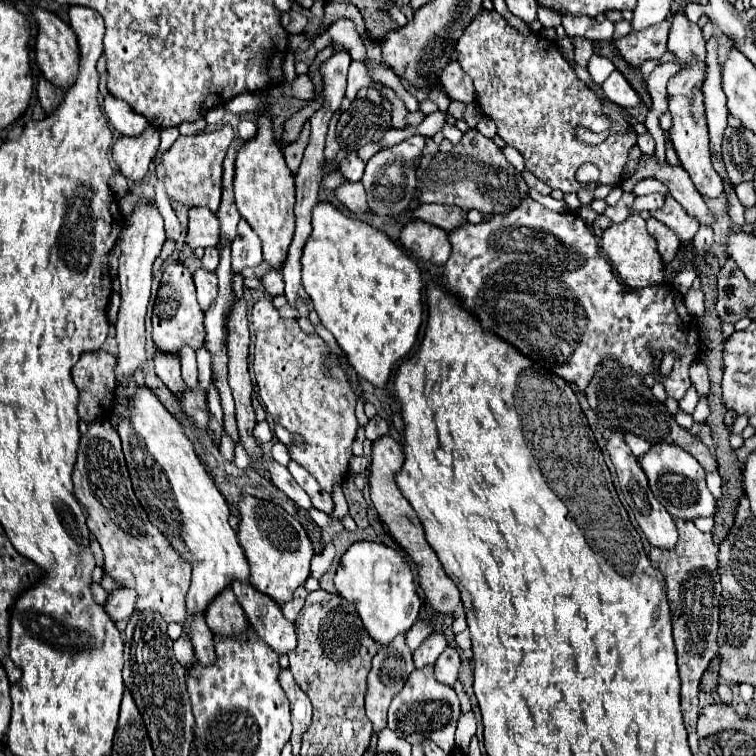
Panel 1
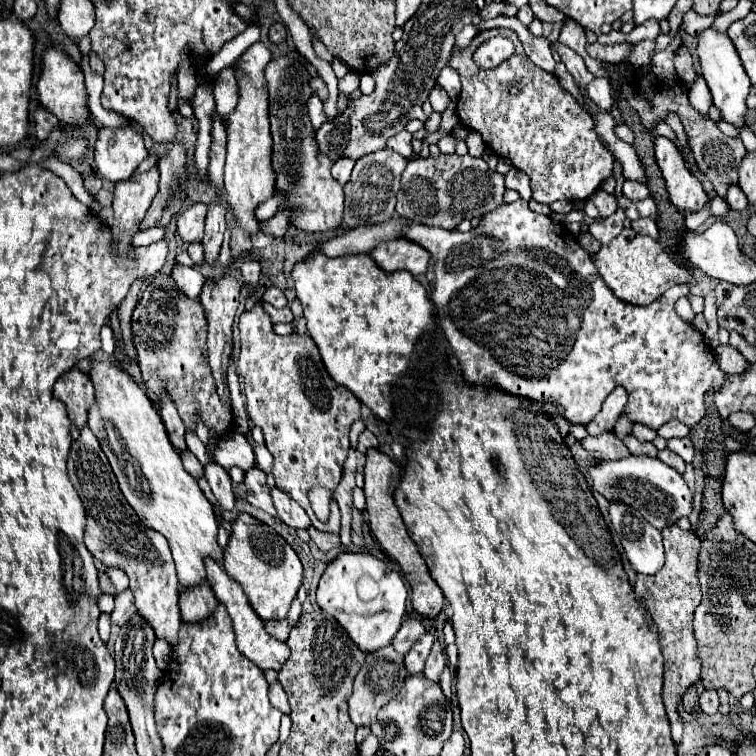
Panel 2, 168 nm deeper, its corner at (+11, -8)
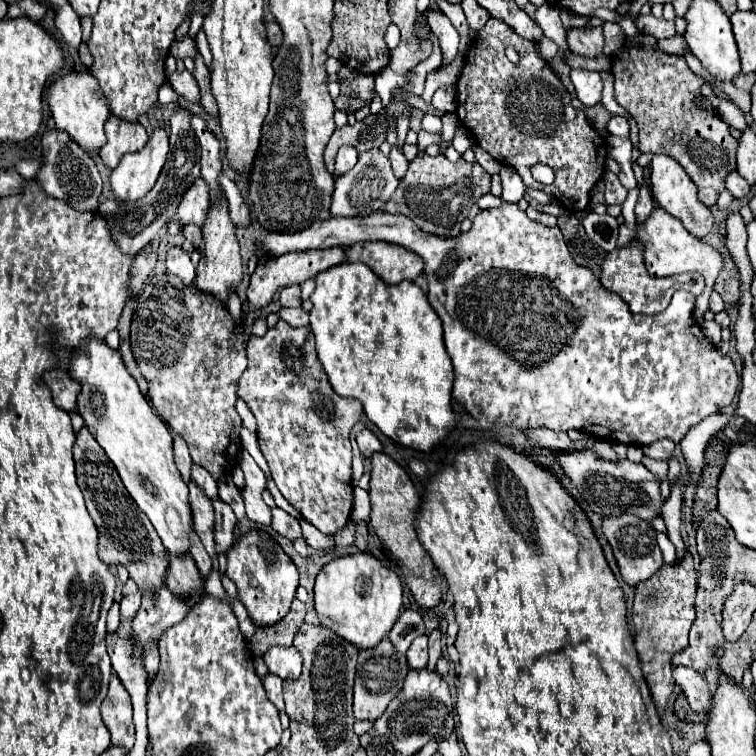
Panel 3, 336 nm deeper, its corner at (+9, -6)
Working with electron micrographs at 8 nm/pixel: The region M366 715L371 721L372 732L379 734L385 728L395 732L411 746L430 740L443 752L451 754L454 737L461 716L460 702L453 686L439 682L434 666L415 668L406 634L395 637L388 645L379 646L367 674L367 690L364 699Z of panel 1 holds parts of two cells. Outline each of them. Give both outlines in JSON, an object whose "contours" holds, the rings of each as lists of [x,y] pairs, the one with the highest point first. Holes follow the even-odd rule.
{"contours":[[[[406,634],[395,637],[388,645],[379,646],[372,660],[371,670],[367,674],[367,690],[364,699],[364,708],[371,721],[372,732],[379,734],[381,730],[388,728],[388,710],[391,701],[397,693],[400,693],[409,675],[415,669],[411,649],[407,646]]],[[[426,665],[413,670],[403,689],[392,699],[388,710],[388,728],[411,746],[430,740],[443,752],[451,754],[460,716],[460,702],[453,686],[439,682],[435,677],[434,666]]]]}

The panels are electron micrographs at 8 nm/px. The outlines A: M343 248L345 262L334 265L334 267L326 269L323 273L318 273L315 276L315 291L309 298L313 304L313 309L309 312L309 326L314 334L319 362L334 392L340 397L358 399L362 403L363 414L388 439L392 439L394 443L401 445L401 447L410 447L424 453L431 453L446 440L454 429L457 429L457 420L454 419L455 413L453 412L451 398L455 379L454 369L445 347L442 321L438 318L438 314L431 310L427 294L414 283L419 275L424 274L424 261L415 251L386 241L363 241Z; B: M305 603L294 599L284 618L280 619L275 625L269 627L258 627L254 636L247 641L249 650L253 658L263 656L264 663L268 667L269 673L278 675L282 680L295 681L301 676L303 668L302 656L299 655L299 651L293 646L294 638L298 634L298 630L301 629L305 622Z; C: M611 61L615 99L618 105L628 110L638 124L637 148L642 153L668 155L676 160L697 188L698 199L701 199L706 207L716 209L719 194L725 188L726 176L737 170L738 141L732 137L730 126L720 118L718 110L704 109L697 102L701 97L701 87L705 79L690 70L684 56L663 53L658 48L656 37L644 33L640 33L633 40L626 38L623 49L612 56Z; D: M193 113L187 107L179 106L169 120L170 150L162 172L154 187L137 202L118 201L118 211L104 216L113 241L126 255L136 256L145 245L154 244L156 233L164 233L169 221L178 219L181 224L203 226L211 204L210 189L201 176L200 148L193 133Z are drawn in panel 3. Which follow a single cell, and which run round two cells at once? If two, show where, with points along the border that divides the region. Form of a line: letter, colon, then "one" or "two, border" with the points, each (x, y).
A: two, border (345, 262), (358, 261), (367, 264), (388, 284), (395, 284), (404, 279), (413, 282)
B: two, border (292, 646), (277, 644), (271, 646), (262, 655)
C: one
D: two, border (200, 176), (192, 182), (181, 196), (176, 208), (177, 218)

